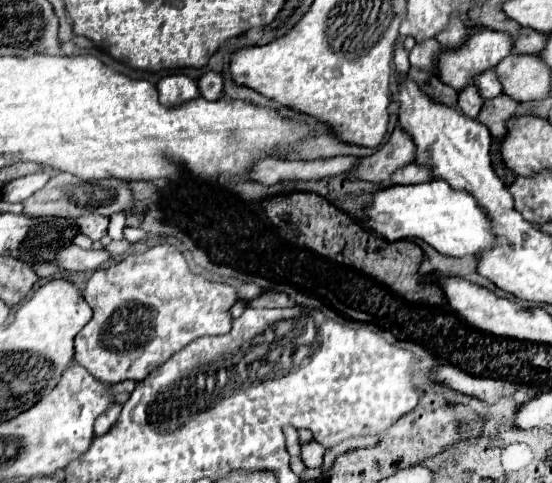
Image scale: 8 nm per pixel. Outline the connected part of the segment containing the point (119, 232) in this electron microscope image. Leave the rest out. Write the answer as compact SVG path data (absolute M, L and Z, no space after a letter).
M117 212L109 218L109 236L111 240L123 240L123 230L125 230L125 214L123 212Z

